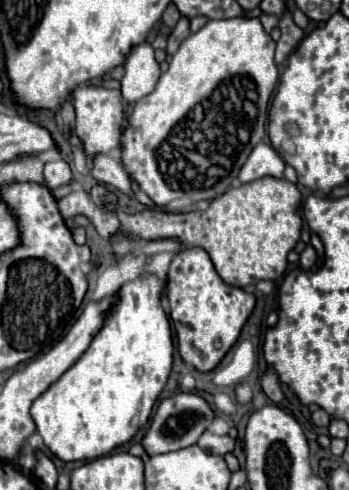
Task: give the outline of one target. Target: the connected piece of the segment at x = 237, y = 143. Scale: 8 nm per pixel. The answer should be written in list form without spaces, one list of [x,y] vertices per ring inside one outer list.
[[[231,18],[231,20],[209,20],[207,26],[203,26],[201,30],[193,32],[189,38],[183,40],[183,44],[179,46],[179,50],[173,54],[171,62],[169,62],[169,68],[167,72],[161,74],[155,90],[141,98],[135,106],[133,106],[133,112],[127,116],[127,122],[129,126],[123,130],[121,138],[119,138],[119,162],[123,164],[125,172],[129,174],[131,180],[135,180],[139,184],[139,188],[157,204],[157,206],[165,206],[169,204],[171,200],[175,198],[187,198],[187,200],[193,200],[193,202],[199,202],[199,200],[213,200],[217,196],[221,196],[225,190],[229,190],[241,170],[241,166],[245,164],[247,156],[251,154],[251,150],[261,142],[261,138],[265,136],[265,120],[267,120],[267,106],[269,106],[269,100],[271,100],[271,94],[275,90],[275,84],[277,84],[277,66],[273,62],[273,56],[275,56],[275,42],[271,40],[269,34],[265,34],[261,22],[257,18]]]

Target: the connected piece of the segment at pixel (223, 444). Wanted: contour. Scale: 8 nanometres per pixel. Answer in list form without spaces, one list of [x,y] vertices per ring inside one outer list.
[[[205,432],[197,446],[209,454],[219,454],[219,456],[225,456],[229,452],[235,450],[235,440],[231,436],[217,436],[217,434],[211,434],[211,432]]]

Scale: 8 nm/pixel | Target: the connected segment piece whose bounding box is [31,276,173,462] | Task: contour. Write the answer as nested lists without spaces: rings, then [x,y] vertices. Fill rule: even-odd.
[[[157,276],[127,282],[121,286],[121,302],[111,310],[101,332],[93,338],[87,352],[43,392],[31,406],[31,416],[47,450],[63,462],[95,460],[109,454],[113,448],[127,444],[149,420],[157,396],[161,394],[173,362],[171,326],[161,306],[165,282]]]

